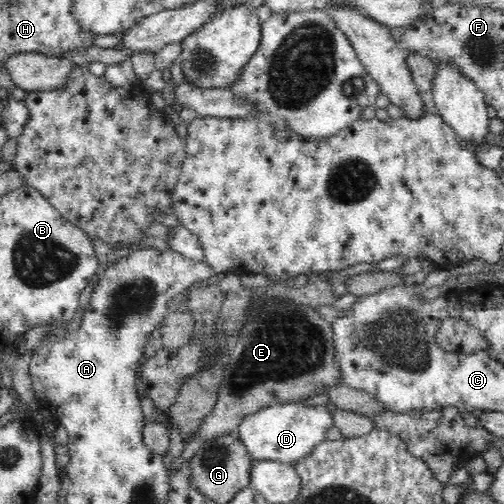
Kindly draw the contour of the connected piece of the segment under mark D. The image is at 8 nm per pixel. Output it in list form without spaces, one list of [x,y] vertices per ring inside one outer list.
[[[276,402],[268,408],[244,416],[236,434],[252,459],[278,461],[294,465],[296,460],[310,455],[318,442],[326,440],[326,430],[332,426],[330,411],[324,405],[308,407],[293,402]]]

